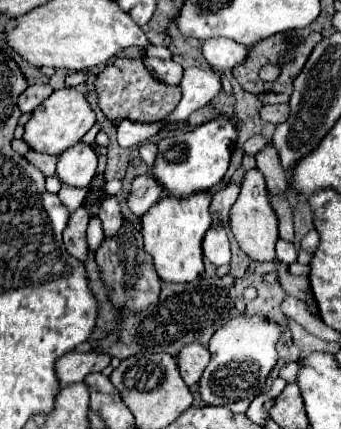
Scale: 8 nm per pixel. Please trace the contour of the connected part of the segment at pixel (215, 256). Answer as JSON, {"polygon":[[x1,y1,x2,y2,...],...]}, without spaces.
{"polygon":[[221,221,221,225,211,225,211,229,203,237,203,253,209,257,213,265,227,265,231,259,229,251,229,237,227,237,227,225]]}

